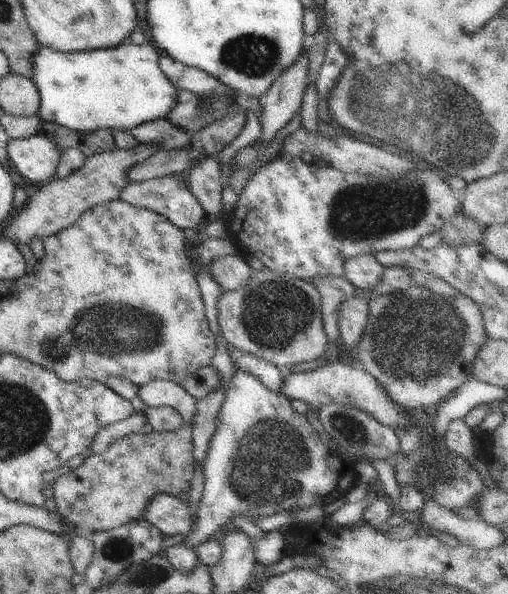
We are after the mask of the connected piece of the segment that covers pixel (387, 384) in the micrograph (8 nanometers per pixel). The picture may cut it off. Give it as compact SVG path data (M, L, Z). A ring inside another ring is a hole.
M412 285L406 291L386 295L371 294L367 300L370 311L357 352L339 352L338 361L347 366L359 366L374 376L384 386L392 401L398 402L408 411L427 406L437 407L472 375L476 354L489 338L482 310L471 297L463 293L457 293L454 297L443 296Z

